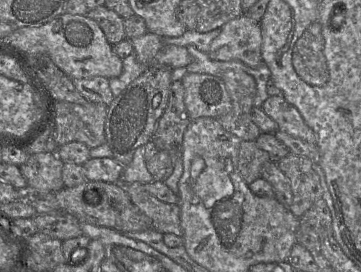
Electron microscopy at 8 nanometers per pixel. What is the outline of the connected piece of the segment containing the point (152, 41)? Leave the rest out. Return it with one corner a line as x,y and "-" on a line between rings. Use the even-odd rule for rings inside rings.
149,31
133,38
131,43
138,62
149,67
166,65
175,69
186,67
191,62
187,47
167,44
164,37

